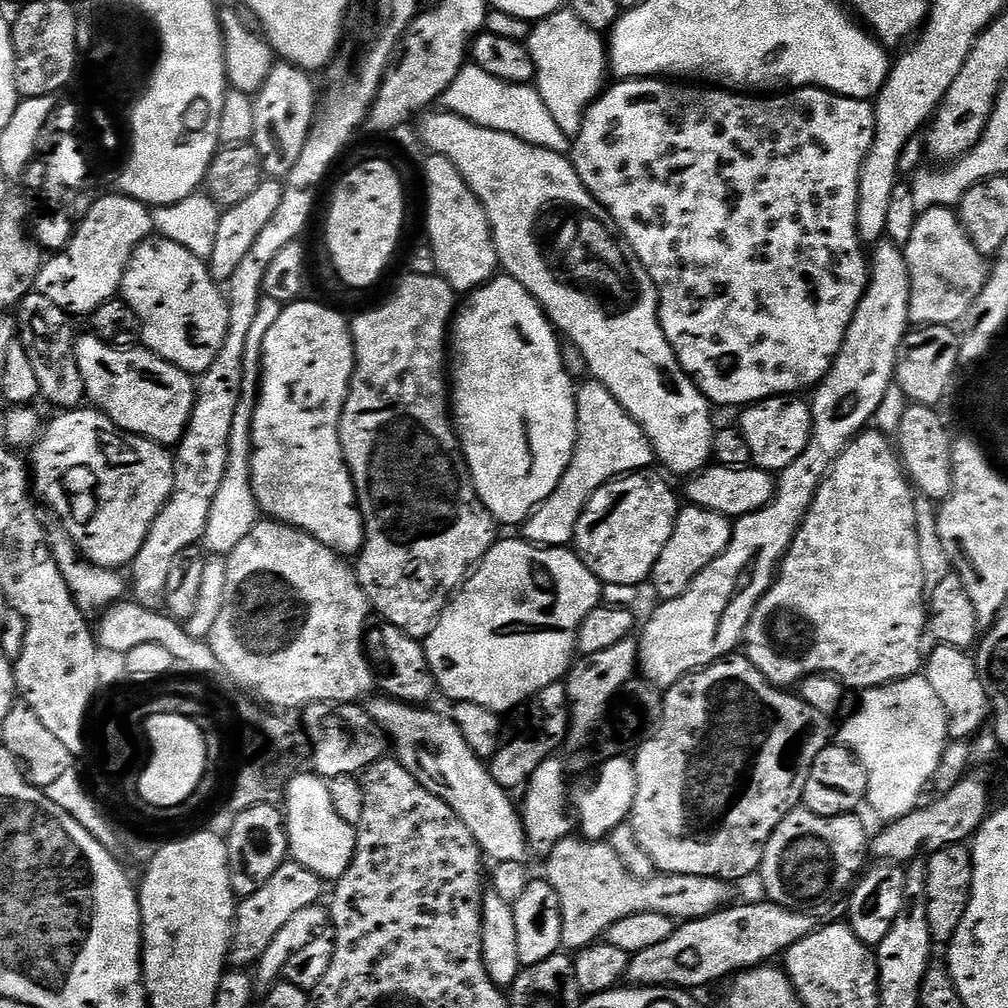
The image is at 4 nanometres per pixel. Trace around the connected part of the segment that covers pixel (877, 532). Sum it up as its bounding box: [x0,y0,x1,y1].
[742,430,926,690]

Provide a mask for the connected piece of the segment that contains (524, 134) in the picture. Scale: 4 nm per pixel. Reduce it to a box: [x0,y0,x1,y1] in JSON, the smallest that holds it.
[440,65,571,153]

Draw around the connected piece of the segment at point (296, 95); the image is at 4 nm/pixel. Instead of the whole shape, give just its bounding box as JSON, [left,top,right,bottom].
[251,62,318,178]

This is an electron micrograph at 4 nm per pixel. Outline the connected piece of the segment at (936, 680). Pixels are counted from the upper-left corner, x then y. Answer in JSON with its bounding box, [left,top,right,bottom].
[926,644,990,740]

